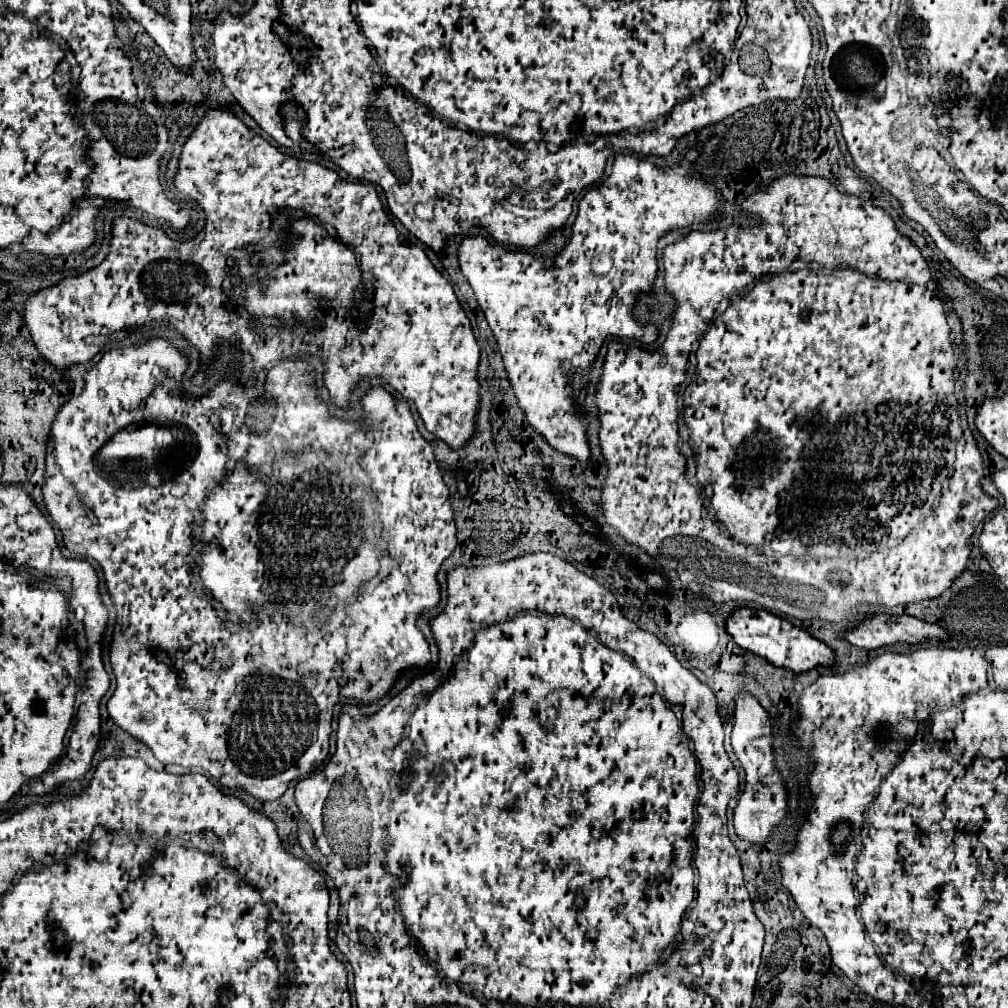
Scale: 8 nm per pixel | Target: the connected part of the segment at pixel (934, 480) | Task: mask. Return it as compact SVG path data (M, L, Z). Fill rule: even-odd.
M790 172L786 176L774 178L774 182L764 186L764 190L756 190L746 200L736 204L736 208L740 212L758 216L760 218L758 226L742 228L738 224L732 224L724 230L714 230L714 232L694 230L686 238L682 238L674 244L668 244L664 248L664 252L662 252L664 262L666 262L664 286L666 286L668 294L676 300L676 310L670 316L670 332L668 332L666 340L662 342L662 346L656 350L646 350L646 348L640 348L630 343L625 344L622 341L613 340L608 344L608 354L604 360L602 376L600 376L596 398L594 398L596 410L598 410L598 420L600 420L600 434L598 434L600 448L602 448L604 462L608 466L608 474L602 482L602 500L600 500L606 524L616 528L618 534L628 544L640 546L654 560L658 558L666 568L670 566L668 560L674 560L674 570L678 572L682 586L686 590L690 590L694 596L702 596L714 604L736 602L740 606L742 604L744 606L756 606L756 608L764 608L772 614L790 616L792 620L802 620L802 622L814 620L814 618L824 620L824 622L842 622L842 620L856 620L856 608L860 604L866 604L866 606L874 608L876 612L888 612L888 610L884 610L886 608L884 598L894 598L894 602L888 602L890 608L938 598L942 592L950 590L954 580L968 568L968 562L972 558L970 538L976 532L976 528L984 522L988 512L994 512L998 508L998 498L988 496L980 486L980 480L986 474L986 466L984 466L980 448L972 436L972 430L968 428L968 424L962 424L962 428L960 428L958 410L950 410L950 402L956 402L956 398L954 398L954 370L956 370L956 362L958 362L956 354L954 354L956 346L950 340L952 330L950 330L950 324L946 320L946 312L949 311L949 305L952 303L943 300L943 296L939 293L938 286L933 282L932 273L926 260L922 258L918 246L898 230L898 226L894 224L892 216L886 210L874 206L868 200L840 194L836 190L836 186L826 178L796 176L794 172ZM812 260L816 260L821 265L820 268L806 268L806 266L810 266ZM870 276L878 276L884 280L874 280ZM726 298L734 298L734 300L730 302L726 312L718 314L718 310L720 310L718 304ZM698 340L700 340L700 346L696 352L696 360L698 360L696 374L698 376L694 376L694 384L688 384L684 388L684 394L680 396L682 418L684 418L688 432L690 432L690 446L694 450L692 460L696 464L696 480L700 486L710 488L712 494L708 496L708 504L714 510L714 518L726 536L720 534L718 526L714 526L714 520L708 518L706 508L702 506L702 500L700 500L700 492L684 480L684 474L686 474L686 458L682 454L684 440L682 440L682 436L678 432L678 424L676 424L676 420L678 420L678 394L680 394L680 386L684 384L684 372L688 368L688 356L690 356L690 352ZM782 444L786 444L786 464L794 464L794 468L782 468ZM946 480L950 480L950 488L948 488L948 492L942 494L942 484ZM744 544L756 546L762 550L764 548L772 550L774 554L778 554L778 558L772 560L772 558L768 558L768 556L764 556L752 548L746 548ZM850 556L870 556L870 558L848 560Z

